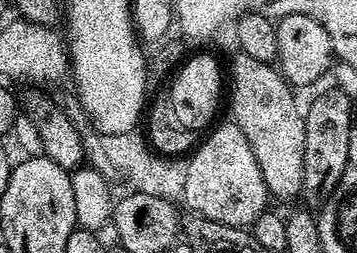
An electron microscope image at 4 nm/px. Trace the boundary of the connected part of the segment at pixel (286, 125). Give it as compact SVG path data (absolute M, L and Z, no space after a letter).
M238 51L233 60L233 93L228 93L229 108L233 111L232 123L243 130L247 142L251 142L251 154L255 154L255 162L259 162L259 170L263 174L265 188L274 201L293 200L302 195L301 183L305 177L305 118L302 109L297 109L294 89L288 80L281 75L273 64L255 62L255 58L246 52Z

